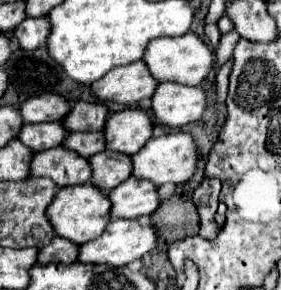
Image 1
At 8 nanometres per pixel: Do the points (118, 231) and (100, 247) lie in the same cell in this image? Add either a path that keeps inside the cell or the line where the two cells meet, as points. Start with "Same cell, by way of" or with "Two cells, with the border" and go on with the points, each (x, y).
Same cell, by way of (108, 241)

